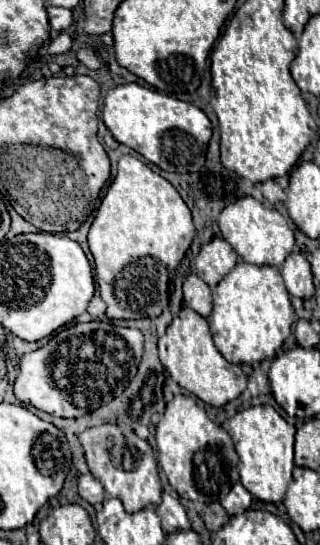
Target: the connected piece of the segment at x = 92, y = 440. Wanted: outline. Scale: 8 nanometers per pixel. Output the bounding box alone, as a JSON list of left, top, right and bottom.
[80,424,162,512]

